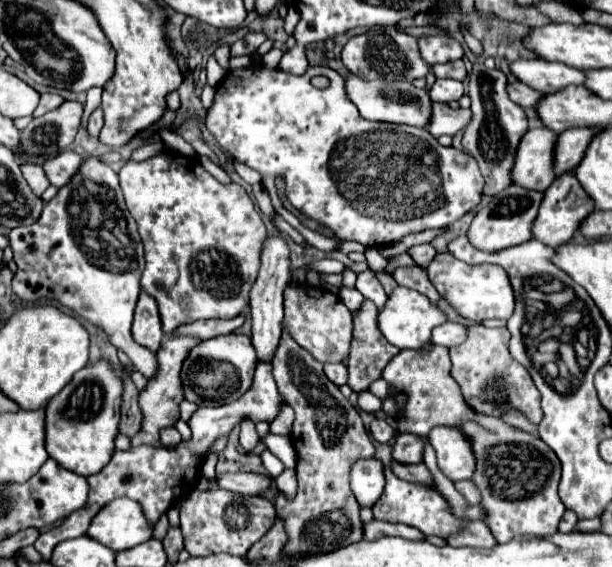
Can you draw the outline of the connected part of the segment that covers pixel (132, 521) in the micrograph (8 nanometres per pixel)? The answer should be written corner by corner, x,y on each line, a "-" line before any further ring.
120,497
96,513
86,535
112,551
122,551
148,541
152,527
148,527
142,507
136,501

